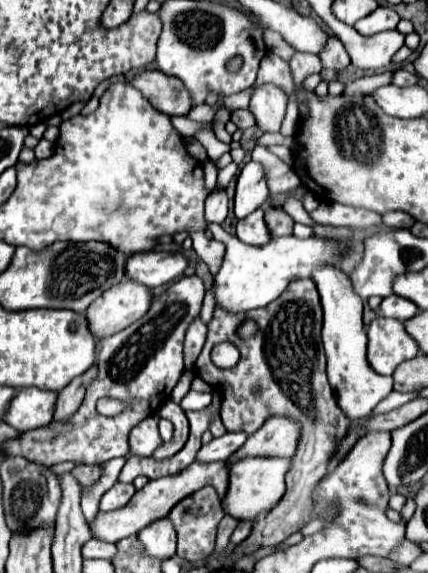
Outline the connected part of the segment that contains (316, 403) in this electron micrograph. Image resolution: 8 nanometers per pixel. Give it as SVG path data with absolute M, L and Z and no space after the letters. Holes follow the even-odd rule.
M304 278L304 280L290 282L290 286L282 292L282 298L278 298L278 302L272 302L270 306L264 306L262 310L248 310L246 314L230 314L230 312L224 312L220 306L216 306L214 316L208 322L208 338L206 338L206 344L204 344L198 360L196 360L194 372L202 380L206 380L214 388L218 388L220 394L224 394L220 416L222 416L222 422L224 422L226 430L228 432L252 434L252 430L258 430L270 416L292 418L302 428L300 444L296 448L296 454L292 456L290 470L286 472L286 492L284 492L282 500L268 514L264 514L256 522L254 530L252 530L252 536L246 538L238 546L238 550L242 546L248 546L248 544L278 546L290 534L300 532L312 520L312 512L314 512L314 504L316 504L316 486L328 474L330 460L334 458L342 438L348 434L348 430L352 426L352 420L340 410L340 406L336 402L336 396L334 396L334 392L328 384L328 378L326 378L326 356L324 356L324 348L322 348L322 342L320 342L320 318L322 318L322 306L320 306L320 296L318 296L316 284L310 278ZM248 318L256 320L260 330L254 338L242 340L242 338L238 338L236 328L242 320L248 320ZM220 342L232 342L240 350L240 360L234 368L222 370L210 360L212 348Z

